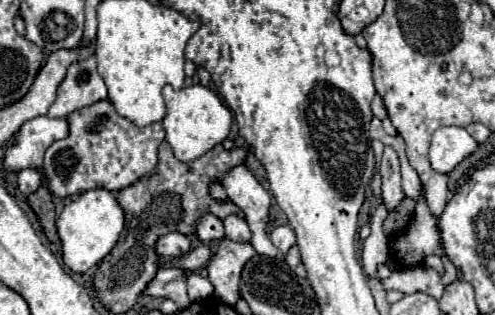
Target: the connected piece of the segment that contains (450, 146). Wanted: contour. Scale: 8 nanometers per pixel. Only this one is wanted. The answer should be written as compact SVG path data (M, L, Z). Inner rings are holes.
M441 127L431 141L431 167L439 173L451 173L465 157L475 153L479 143L463 127Z

